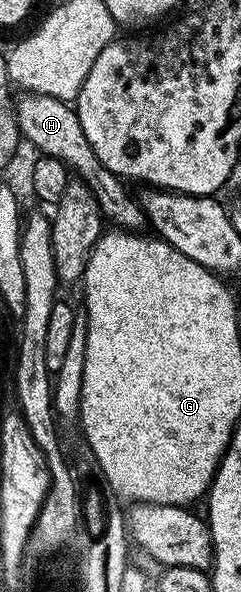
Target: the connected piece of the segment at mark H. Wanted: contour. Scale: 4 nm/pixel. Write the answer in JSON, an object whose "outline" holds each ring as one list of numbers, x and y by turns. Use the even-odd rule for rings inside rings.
{"outline":[[22,92,16,98,17,130,26,142,30,141,38,150,38,154,54,157,63,162,78,178,89,185,98,199,101,216,106,222,118,229,141,231,146,228,145,213,141,210,138,198,132,197,125,190,126,182,115,176,95,155,91,143,87,143,87,135,83,135,83,123,79,123,76,108,68,101,60,101,51,95]]}

